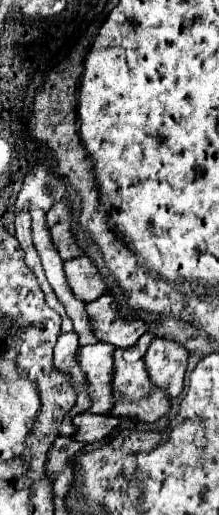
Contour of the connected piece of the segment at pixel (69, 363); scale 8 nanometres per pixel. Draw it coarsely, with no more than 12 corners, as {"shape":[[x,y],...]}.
{"shape":[[60,334],[54,364],[76,382],[86,374],[78,364],[78,334]]}

